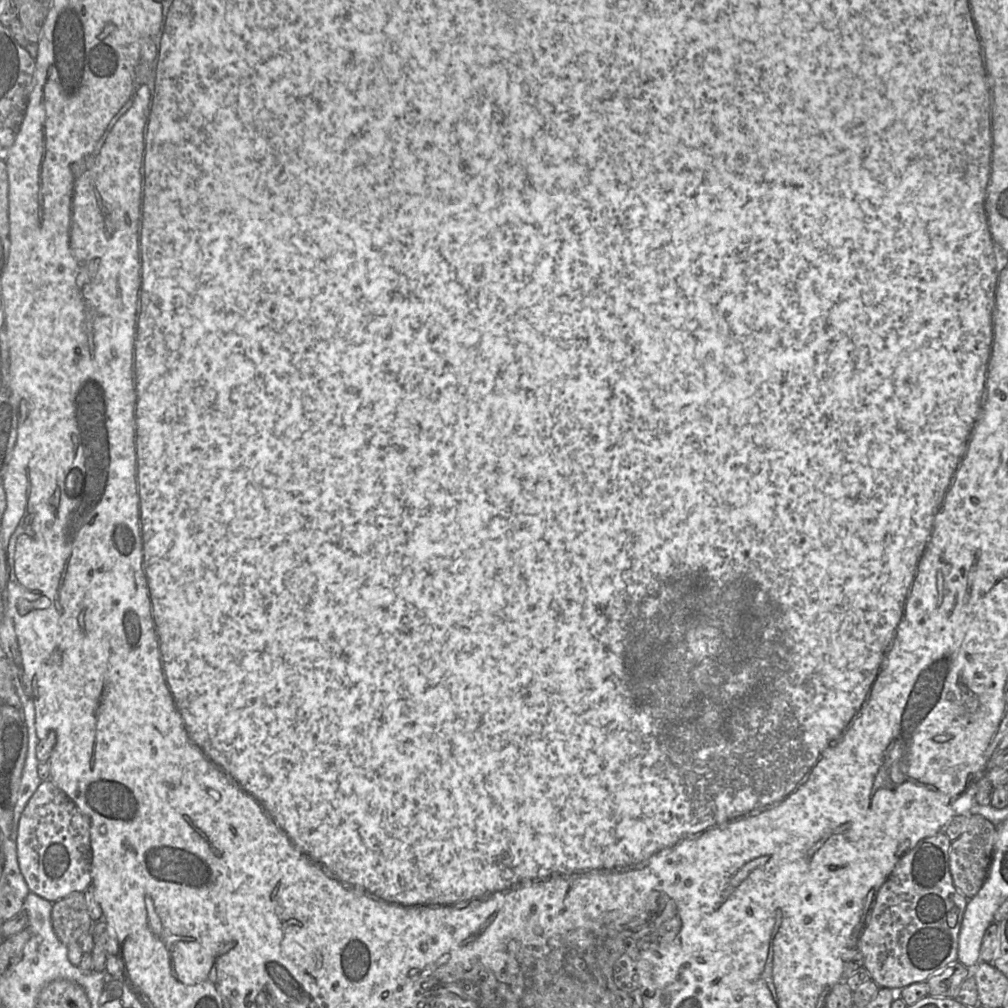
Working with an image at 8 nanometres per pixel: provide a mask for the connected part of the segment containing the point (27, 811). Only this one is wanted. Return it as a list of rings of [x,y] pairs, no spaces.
[[[41,781],[27,802],[19,821],[16,838],[19,869],[30,892],[54,903],[71,893],[83,893],[92,884],[93,850],[90,823],[53,781]]]

